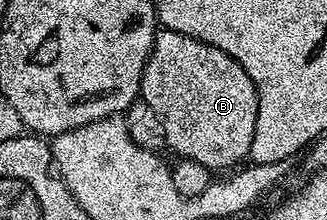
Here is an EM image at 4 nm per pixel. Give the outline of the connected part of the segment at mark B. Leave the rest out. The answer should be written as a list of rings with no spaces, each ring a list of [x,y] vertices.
[[[157,31],[151,54],[140,81],[141,101],[149,106],[164,129],[163,143],[184,156],[212,170],[222,170],[251,153],[257,124],[256,86],[245,69],[221,49],[184,33]]]

